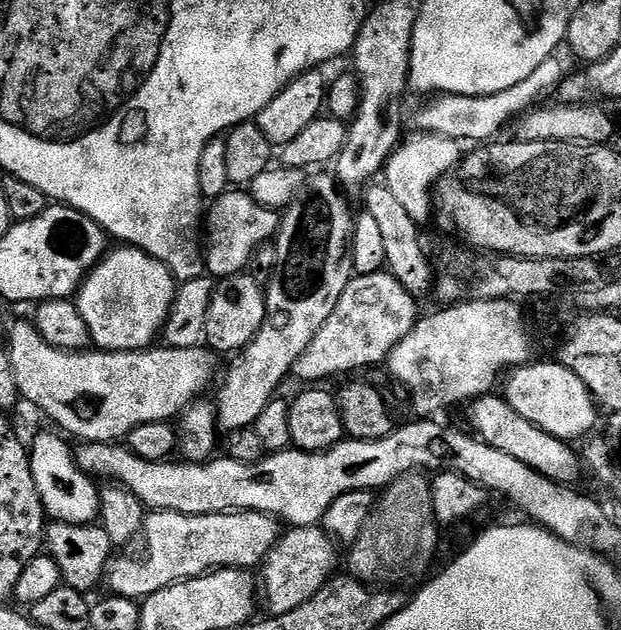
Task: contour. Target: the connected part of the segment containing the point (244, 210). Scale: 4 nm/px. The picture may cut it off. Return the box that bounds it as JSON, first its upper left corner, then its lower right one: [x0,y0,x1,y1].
[202,191,280,279]

